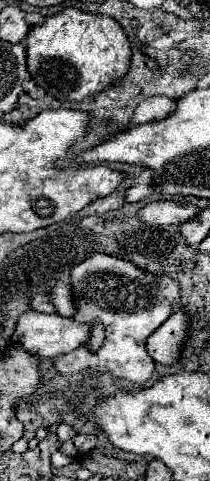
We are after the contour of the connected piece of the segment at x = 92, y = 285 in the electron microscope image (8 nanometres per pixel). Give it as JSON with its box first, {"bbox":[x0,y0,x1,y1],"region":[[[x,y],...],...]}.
{"bbox":[50,252,180,386],"region":[[[96,252],[96,254],[82,260],[80,264],[76,264],[70,270],[70,290],[72,290],[72,298],[74,298],[74,306],[76,306],[76,314],[72,316],[72,320],[80,322],[80,324],[86,324],[90,330],[96,324],[102,324],[104,332],[106,332],[106,338],[104,338],[104,344],[98,350],[92,350],[90,344],[86,342],[86,344],[78,346],[74,352],[54,356],[50,370],[54,370],[60,376],[96,374],[96,372],[98,374],[108,374],[110,372],[118,380],[128,380],[128,382],[144,386],[154,374],[154,362],[146,354],[146,348],[144,348],[146,338],[156,328],[160,328],[168,320],[168,316],[172,312],[178,310],[178,306],[180,306],[180,284],[172,276],[152,274],[152,272],[146,272],[144,268],[136,266],[134,262],[128,262],[128,260],[110,256],[110,254]]]}

